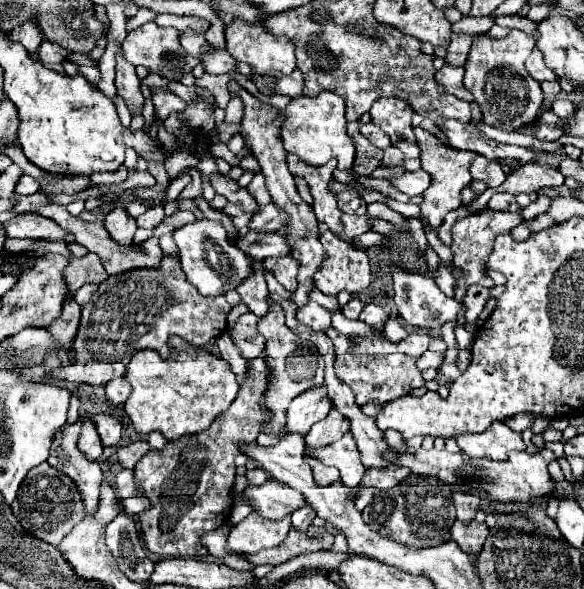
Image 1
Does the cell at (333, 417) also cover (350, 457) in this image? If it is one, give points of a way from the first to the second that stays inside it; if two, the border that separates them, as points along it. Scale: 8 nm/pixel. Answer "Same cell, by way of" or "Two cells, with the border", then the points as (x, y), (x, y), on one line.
Two cells, with the border (306, 451), (330, 446), (330, 444), (334, 444), (334, 442), (338, 442), (339, 439), (342, 439), (342, 436), (350, 431)

